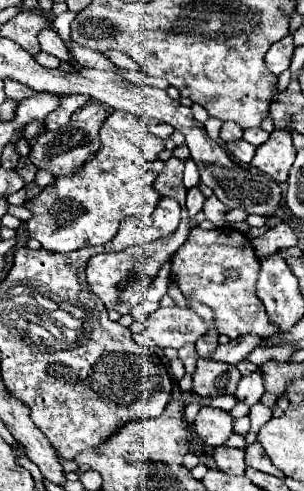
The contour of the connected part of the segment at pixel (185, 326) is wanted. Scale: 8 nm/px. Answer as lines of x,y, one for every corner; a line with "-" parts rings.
158,308
146,320
146,332
160,348
170,346
178,350
184,344
196,342
206,330
206,322
202,322
190,308

